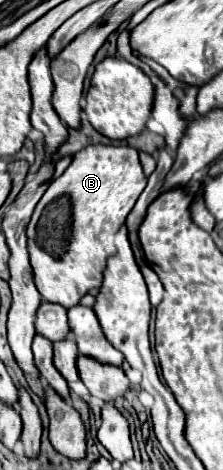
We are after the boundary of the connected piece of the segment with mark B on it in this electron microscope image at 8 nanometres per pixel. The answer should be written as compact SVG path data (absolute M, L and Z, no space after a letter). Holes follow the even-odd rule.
M94 144L86 146L78 154L74 154L72 164L66 168L62 176L58 176L42 200L38 202L32 220L28 224L28 254L34 270L34 282L38 292L48 302L58 302L64 308L72 308L78 300L92 288L98 288L102 282L102 272L106 260L116 252L114 236L116 230L124 224L128 212L134 208L138 196L146 188L146 176L142 172L142 164L138 160L138 152L132 146L110 146L110 144ZM60 188L68 188L74 202L74 228L70 234L70 246L64 258L54 258L44 252L36 240L36 222L46 204L50 204L56 196L60 196Z

